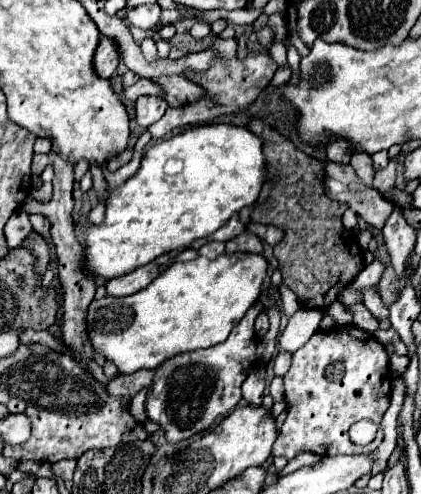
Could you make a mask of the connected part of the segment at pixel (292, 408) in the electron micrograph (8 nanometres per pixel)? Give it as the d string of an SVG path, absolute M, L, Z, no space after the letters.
M344 325L334 331L318 331L310 341L292 355L292 367L284 375L286 385L286 421L280 427L280 435L274 443L272 455L292 459L294 455L308 451L320 457L330 455L360 455L366 447L378 447L382 441L382 429L368 445L356 445L348 437L352 423L368 419L380 423L390 405L390 373L388 353L374 335L358 329L356 325Z

